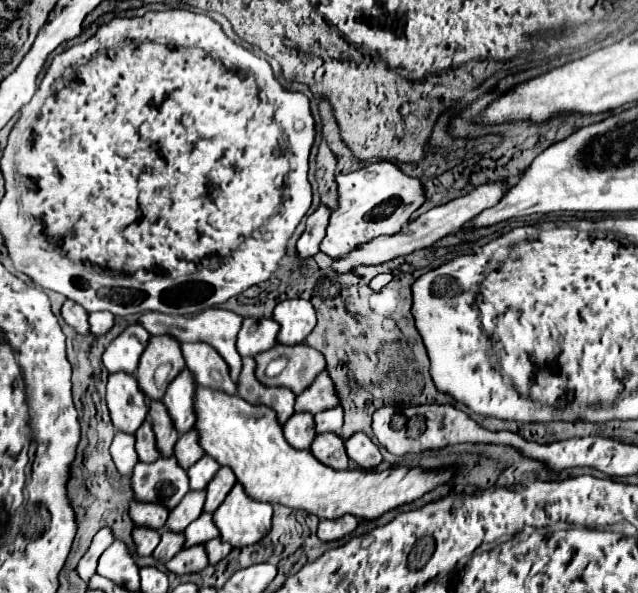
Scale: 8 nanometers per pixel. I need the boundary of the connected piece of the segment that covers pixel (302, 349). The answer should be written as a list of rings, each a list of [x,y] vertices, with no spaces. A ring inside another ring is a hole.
[[[277,343],[275,347],[263,351],[263,355],[255,355],[255,363],[257,363],[255,377],[259,383],[263,383],[267,387],[287,387],[295,395],[305,391],[315,381],[315,377],[325,369],[323,355],[305,343],[295,345],[295,347]],[[277,357],[287,357],[289,363],[277,377],[269,379],[263,375],[263,371],[265,371],[267,363]]]

